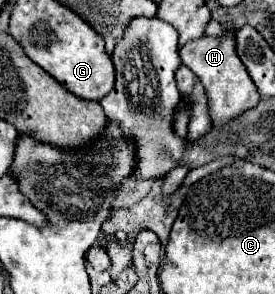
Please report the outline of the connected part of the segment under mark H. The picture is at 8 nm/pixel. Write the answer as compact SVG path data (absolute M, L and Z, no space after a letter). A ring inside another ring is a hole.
M225 29L223 37L203 35L199 39L187 41L179 49L179 55L183 65L187 65L201 79L209 95L213 127L225 127L229 121L233 121L235 117L239 117L247 109L253 109L259 103L259 91L235 51L235 29Z

